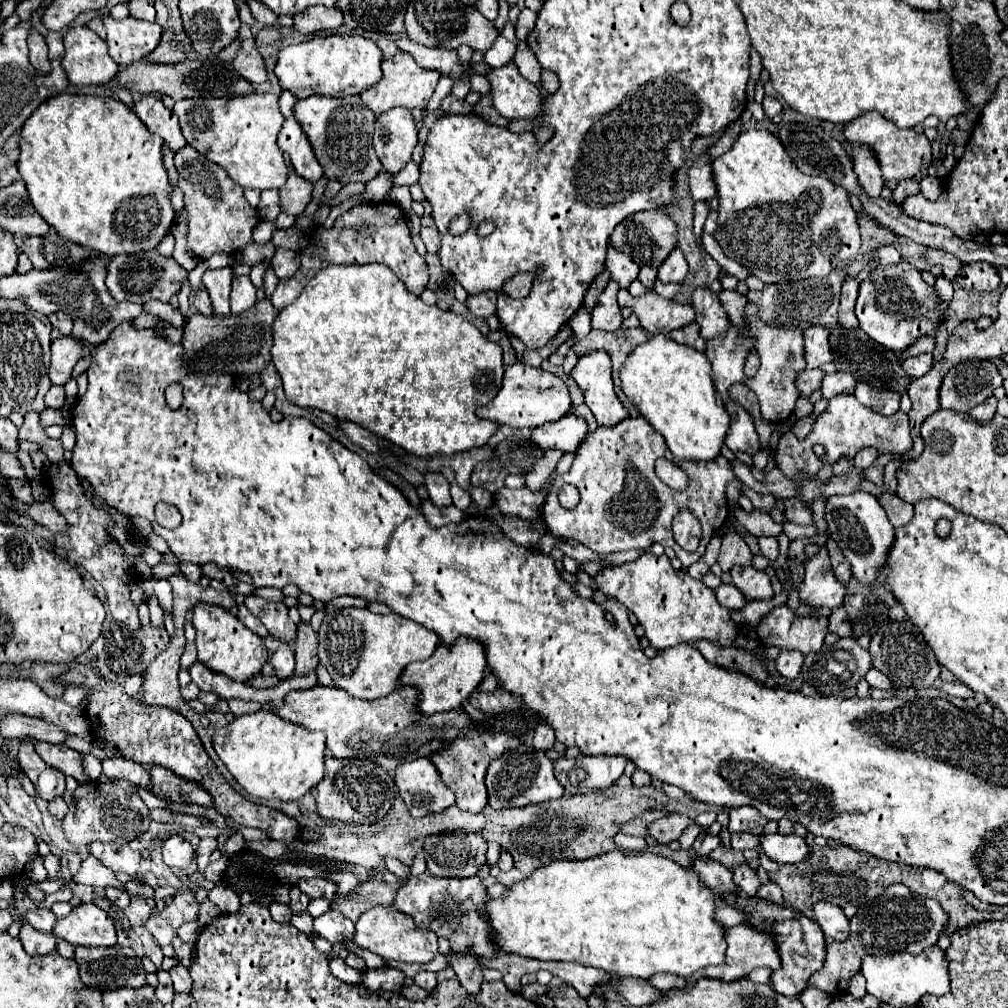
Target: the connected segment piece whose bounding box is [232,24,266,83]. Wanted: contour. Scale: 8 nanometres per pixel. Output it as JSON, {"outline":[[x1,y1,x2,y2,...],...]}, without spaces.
{"outline":[[241,24,240,27,240,49,236,57,232,59,232,67,240,77,244,77,250,83,264,83,266,81,266,67,262,55,256,51,254,45,254,35,250,33,250,27,247,24]]}

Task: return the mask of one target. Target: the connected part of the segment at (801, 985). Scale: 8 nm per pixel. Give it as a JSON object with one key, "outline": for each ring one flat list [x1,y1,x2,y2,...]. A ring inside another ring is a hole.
{"outline":[[738,891,736,895,728,895,726,903,740,907,746,913,746,923,750,927,776,935,774,939,776,939,776,947,782,959,782,967,772,971,770,983,776,993,782,993,786,997,798,997,808,987,808,979,820,969,824,961,826,943,818,925,786,905,774,905,772,901,762,901,756,895,744,895,742,891]]}

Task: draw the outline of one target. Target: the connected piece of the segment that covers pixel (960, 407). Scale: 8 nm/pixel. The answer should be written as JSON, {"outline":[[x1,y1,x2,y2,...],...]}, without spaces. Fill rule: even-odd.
{"outline":[[962,361,956,369,950,369,940,385,940,407,944,409,954,409,960,413,968,413,972,407,982,403,986,397,994,393,996,387,1002,385,1002,377,992,361]]}

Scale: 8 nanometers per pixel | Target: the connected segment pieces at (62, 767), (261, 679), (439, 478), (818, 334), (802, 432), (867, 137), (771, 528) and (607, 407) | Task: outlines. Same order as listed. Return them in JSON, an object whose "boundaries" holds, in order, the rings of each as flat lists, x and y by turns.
{"boundaries":[[[40,743,35,745,35,750,50,767,62,771,64,775,74,777,80,785,90,781,90,777,84,773,82,755,78,751,74,751,66,745,40,745]],[[256,675,256,677,252,677,250,679,250,685,254,687,254,689,266,689,266,687,272,687,272,685,278,685,278,677,274,677,274,675]],[[428,473,426,475,426,489,428,489,428,497,436,507,448,507,452,503,450,497,450,485,444,479,444,475,440,473]],[[810,327,804,331,804,347,806,347,806,367,816,369,834,359,828,341,830,331,824,327]],[[808,415,808,417,804,417,804,419,800,419,794,427,792,427,792,431,800,437,800,439,804,439,810,431,812,431,812,425,814,425,814,415]],[[862,113,858,119,844,125,844,139,850,147,866,145,874,151,878,165,882,169,882,177,886,181,896,179,914,179,924,173,932,165,932,147,926,135,918,135,914,129,898,129,892,121,884,119,880,113]],[[734,509,734,517,754,537,778,537,782,533,782,525,774,523,766,511,760,511,760,509,754,509,754,511]],[[604,351,584,353,570,373,584,393,588,409,602,427,618,425,628,417,628,411,614,393,610,373,610,357]]]}

